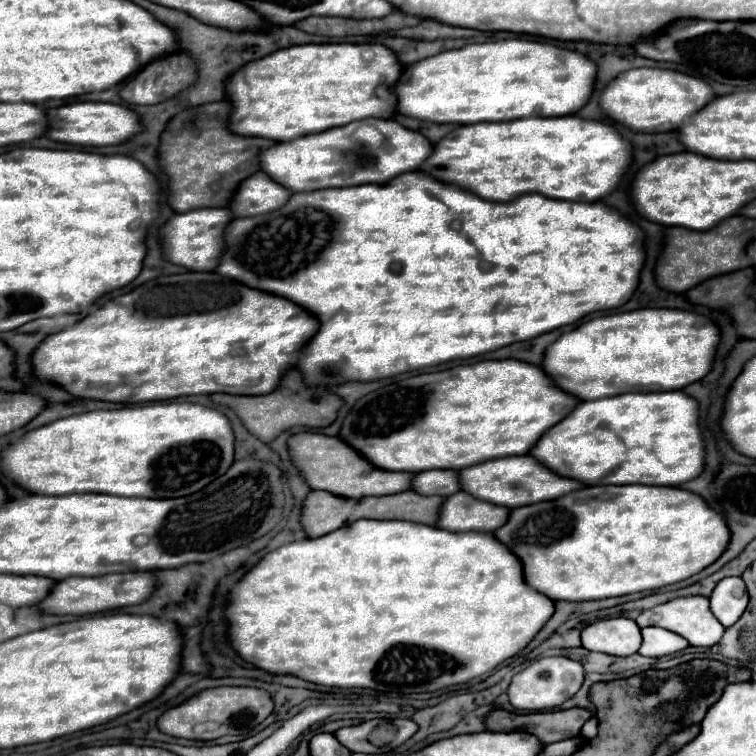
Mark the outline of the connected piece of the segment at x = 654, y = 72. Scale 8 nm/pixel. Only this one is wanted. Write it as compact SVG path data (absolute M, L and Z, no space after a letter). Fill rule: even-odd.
M635 68L617 76L603 90L601 108L609 118L629 126L631 130L673 132L715 98L717 94L703 78L667 68Z

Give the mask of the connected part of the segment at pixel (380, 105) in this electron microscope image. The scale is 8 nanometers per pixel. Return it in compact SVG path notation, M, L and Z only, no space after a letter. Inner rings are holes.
M301 44L289 46L247 68L239 68L227 84L233 104L231 128L241 136L289 142L365 118L393 118L393 86L405 72L395 52L383 44Z

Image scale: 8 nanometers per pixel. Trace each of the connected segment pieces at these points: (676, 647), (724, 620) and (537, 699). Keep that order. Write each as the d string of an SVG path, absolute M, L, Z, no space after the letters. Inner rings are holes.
M657 626L643 628L641 634L643 634L643 644L639 648L639 654L643 654L643 656L659 658L659 656L667 656L667 654L679 652L689 646L689 642L683 636L657 628Z
M723 578L711 594L711 612L725 628L729 628L741 618L741 614L747 608L747 602L749 602L749 594L743 580Z
M565 656L541 658L541 660L535 660L523 672L513 676L507 696L509 696L509 702L519 710L531 710L531 712L551 710L549 706L561 706L565 700L569 700L581 688L583 676L585 676L583 666L577 660L565 658Z

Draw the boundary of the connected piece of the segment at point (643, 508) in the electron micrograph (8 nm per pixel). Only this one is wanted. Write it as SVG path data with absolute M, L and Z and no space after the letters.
M591 486L583 488L579 492L571 492L567 498L561 500L549 500L549 502L539 502L539 504L529 504L523 508L511 510L509 522L495 530L495 538L503 542L513 554L517 554L523 562L525 570L525 580L529 586L539 590L541 594L549 596L551 600L599 600L599 598L609 598L609 596L625 596L625 594L635 594L635 592L645 592L645 590L659 590L663 586L681 582L691 578L693 574L699 574L703 568L713 564L725 550L731 540L731 530L727 528L727 522L721 512L715 512L715 508L709 508L709 504L695 492L683 490L683 488L673 488L673 486Z

